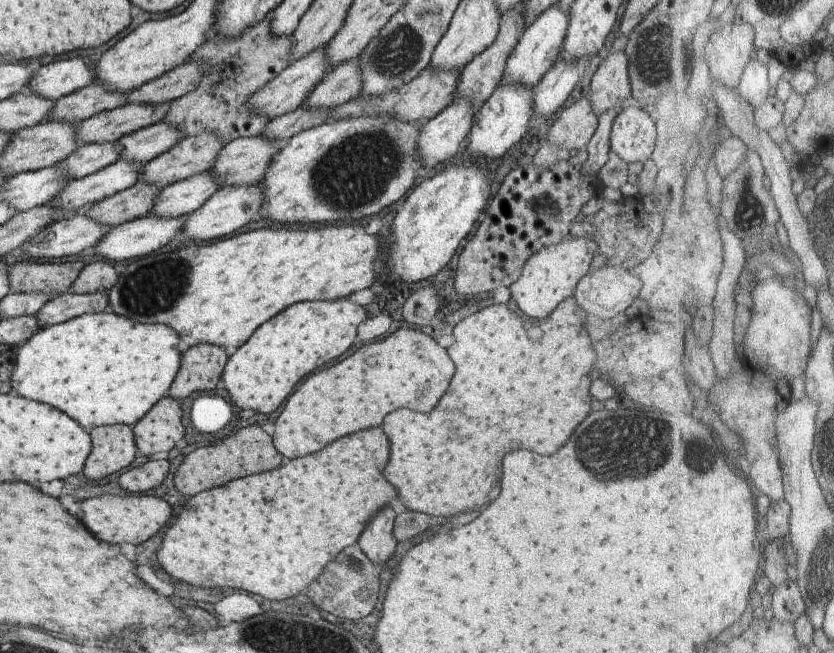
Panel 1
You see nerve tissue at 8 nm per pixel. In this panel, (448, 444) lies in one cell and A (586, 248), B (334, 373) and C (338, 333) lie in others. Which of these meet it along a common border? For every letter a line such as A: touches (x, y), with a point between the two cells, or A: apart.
A: touches (518, 308)
B: touches (436, 402)
C: apart

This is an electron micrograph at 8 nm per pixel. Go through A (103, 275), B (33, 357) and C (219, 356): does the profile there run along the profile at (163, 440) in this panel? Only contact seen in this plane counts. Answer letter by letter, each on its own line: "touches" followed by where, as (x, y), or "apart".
A: apart
B: touches (147, 411)
C: touches (172, 398)

